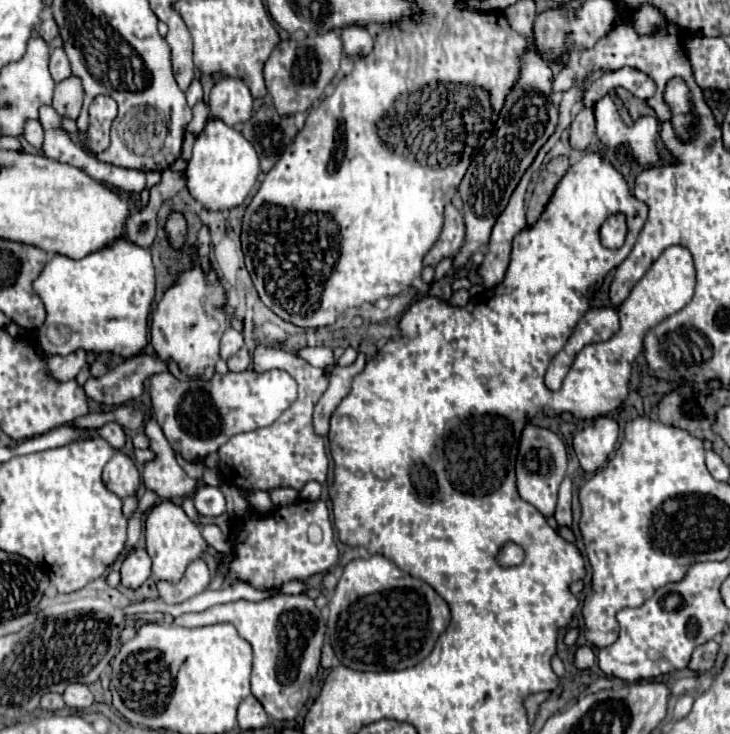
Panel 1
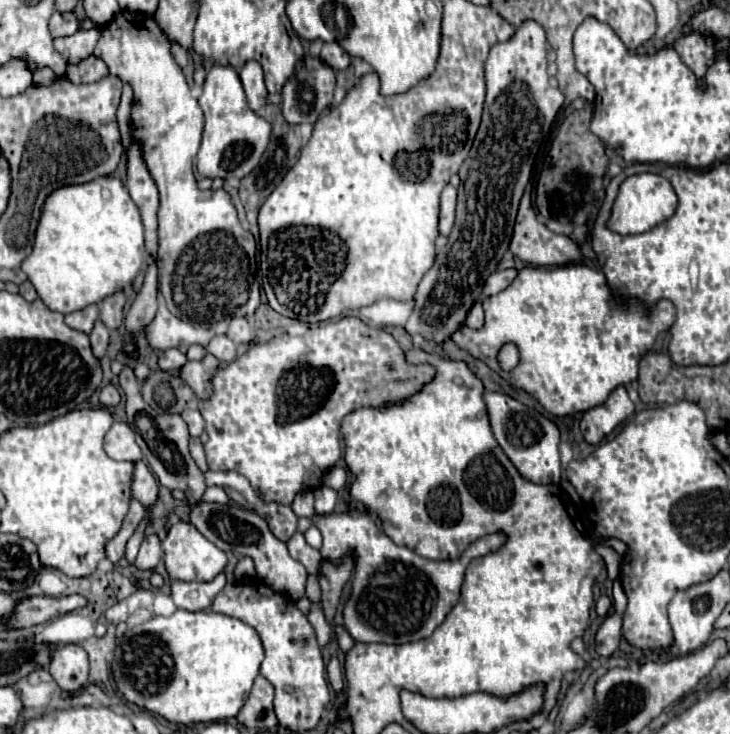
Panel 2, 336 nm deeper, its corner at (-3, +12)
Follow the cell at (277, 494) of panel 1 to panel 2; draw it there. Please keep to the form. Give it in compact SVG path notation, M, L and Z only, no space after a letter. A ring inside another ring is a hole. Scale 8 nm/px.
M211 486L203 498L207 502L217 502L217 504L229 504L231 502L231 498L227 496L227 492L221 486Z

